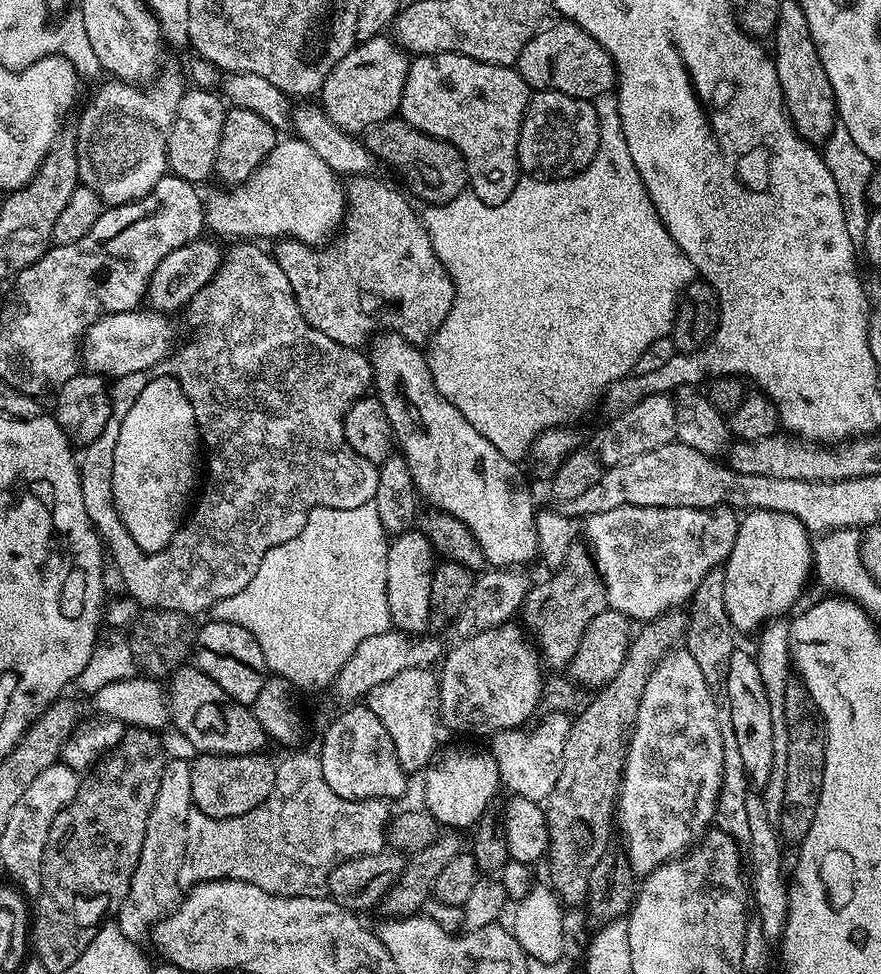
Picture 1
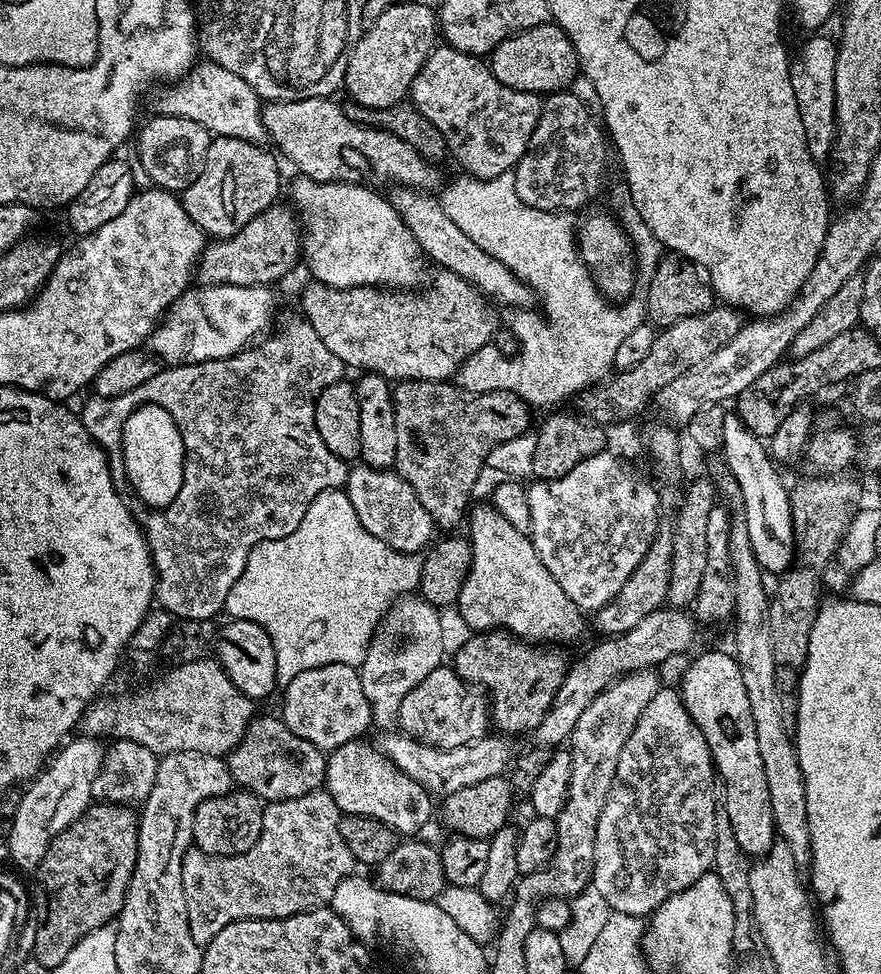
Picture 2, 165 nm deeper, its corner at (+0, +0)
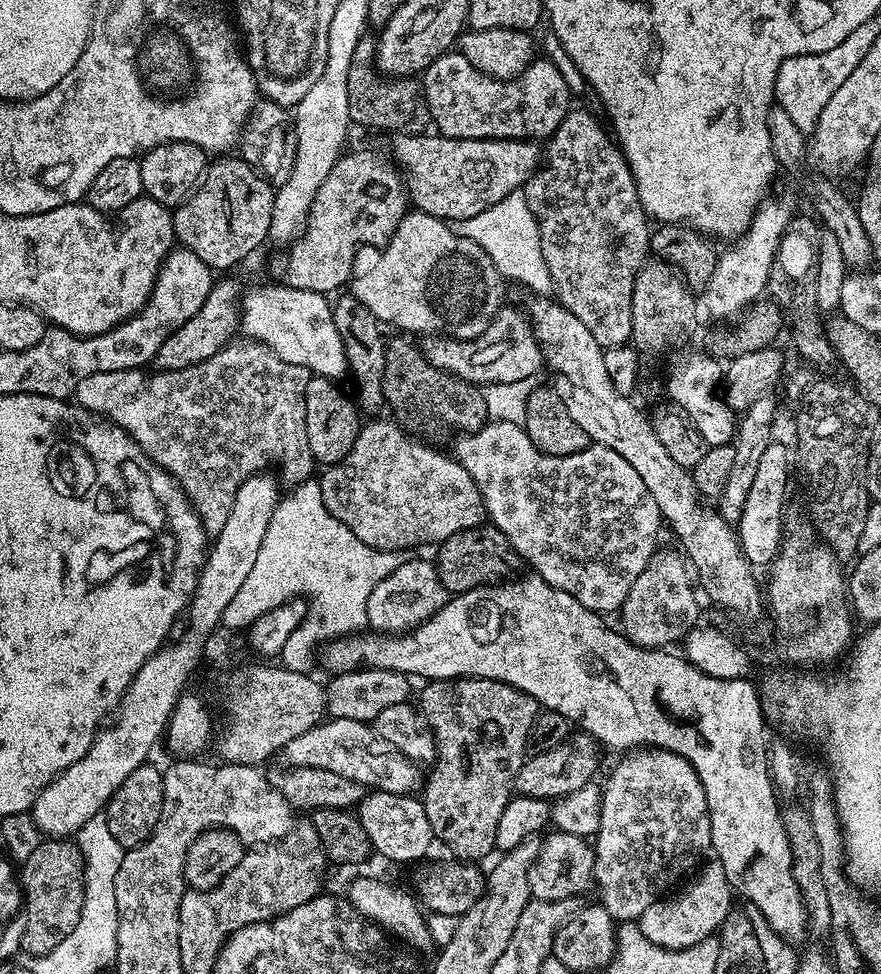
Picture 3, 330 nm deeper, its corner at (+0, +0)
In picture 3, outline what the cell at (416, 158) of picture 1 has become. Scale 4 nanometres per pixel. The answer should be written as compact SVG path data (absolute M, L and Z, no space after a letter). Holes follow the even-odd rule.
M361 36L358 46L354 46L354 58L346 78L352 124L381 128L387 134L414 136L423 133L427 129L424 127L430 124L423 83L416 78L393 78L381 74L376 67L376 40L370 36Z

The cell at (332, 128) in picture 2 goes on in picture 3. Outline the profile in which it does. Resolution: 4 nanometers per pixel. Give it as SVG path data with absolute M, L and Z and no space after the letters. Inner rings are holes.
M393 135L390 156L404 178L411 207L445 222L474 218L474 214L490 210L506 194L521 191L542 163L541 145L530 140L459 140L428 135Z

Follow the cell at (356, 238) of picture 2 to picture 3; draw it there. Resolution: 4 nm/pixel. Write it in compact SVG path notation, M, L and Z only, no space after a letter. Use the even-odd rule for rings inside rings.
M405 212L402 222L398 222L394 234L384 245L382 255L388 264L381 266L380 276L357 275L351 281L350 292L377 320L385 325L393 324L401 333L428 332L424 334L439 334L454 340L473 340L482 335L486 326L490 326L490 322L496 317L496 311L505 303L506 281L494 262L490 262L490 254L486 254L486 250L482 250L478 242L459 236L452 229L451 223L425 212Z

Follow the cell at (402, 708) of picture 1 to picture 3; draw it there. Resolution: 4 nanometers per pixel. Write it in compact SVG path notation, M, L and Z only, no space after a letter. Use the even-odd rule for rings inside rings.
M405 559L394 574L386 574L366 602L367 627L371 631L381 634L403 634L416 629L418 625L425 624L438 610L442 610L448 603L450 593L442 586L438 578L438 570L431 559L412 560Z

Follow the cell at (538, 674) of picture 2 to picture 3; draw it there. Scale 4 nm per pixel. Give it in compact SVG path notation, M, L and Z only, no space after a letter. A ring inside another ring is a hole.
M473 676L461 678L459 680L429 680L423 685L425 688L420 692L420 704L418 703L418 711L426 721L426 727L432 733L436 741L436 758L432 773L427 773L426 783L422 788L422 799L424 809L426 810L426 818L430 818L430 826L432 827L432 835L437 841L440 840L453 852L455 859L460 862L484 862L488 855L493 855L496 847L496 835L498 834L498 818L502 818L502 810L506 810L509 800L514 795L514 781L516 775L520 773L520 767L524 765L526 759L526 751L529 747L528 735L530 734L530 726L534 722L538 705L534 698L530 698L525 692L520 692L517 688L512 688L508 684L503 684L497 680L479 680Z

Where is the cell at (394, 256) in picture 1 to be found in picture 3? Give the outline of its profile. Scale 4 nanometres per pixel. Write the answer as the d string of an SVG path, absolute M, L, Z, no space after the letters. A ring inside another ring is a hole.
M502 306L486 330L473 340L428 338L422 344L424 357L434 366L446 370L477 386L485 384L509 384L533 379L536 371L545 363L540 343L532 333L532 325L525 313L516 308Z

